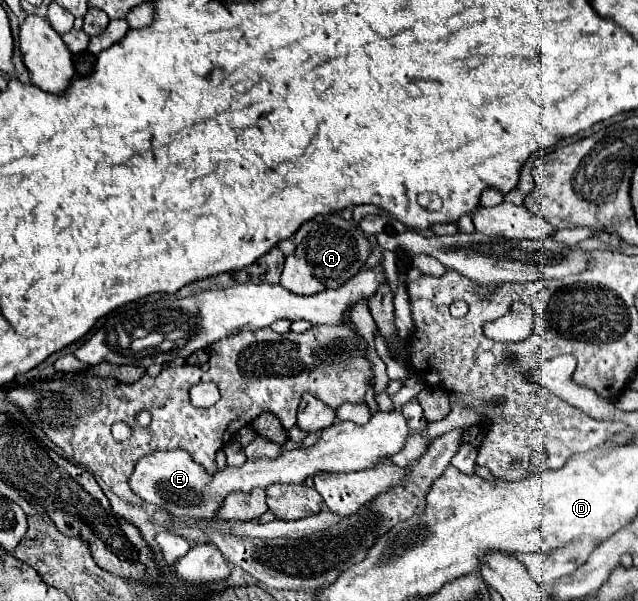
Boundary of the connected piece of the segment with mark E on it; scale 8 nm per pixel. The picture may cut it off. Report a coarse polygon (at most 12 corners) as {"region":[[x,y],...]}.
{"region":[[401,412],[339,422],[309,448],[205,474],[185,450],[135,464],[131,490],[177,518],[231,492],[375,468],[411,430]]}

